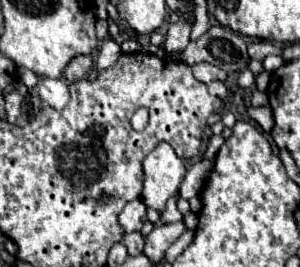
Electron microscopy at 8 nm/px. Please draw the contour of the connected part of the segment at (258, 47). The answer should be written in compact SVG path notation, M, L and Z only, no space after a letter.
M254 42L254 44L248 46L248 54L250 54L250 58L254 58L254 60L264 60L264 58L270 56L270 54L282 56L282 48L276 46L276 44L272 44L272 42Z

